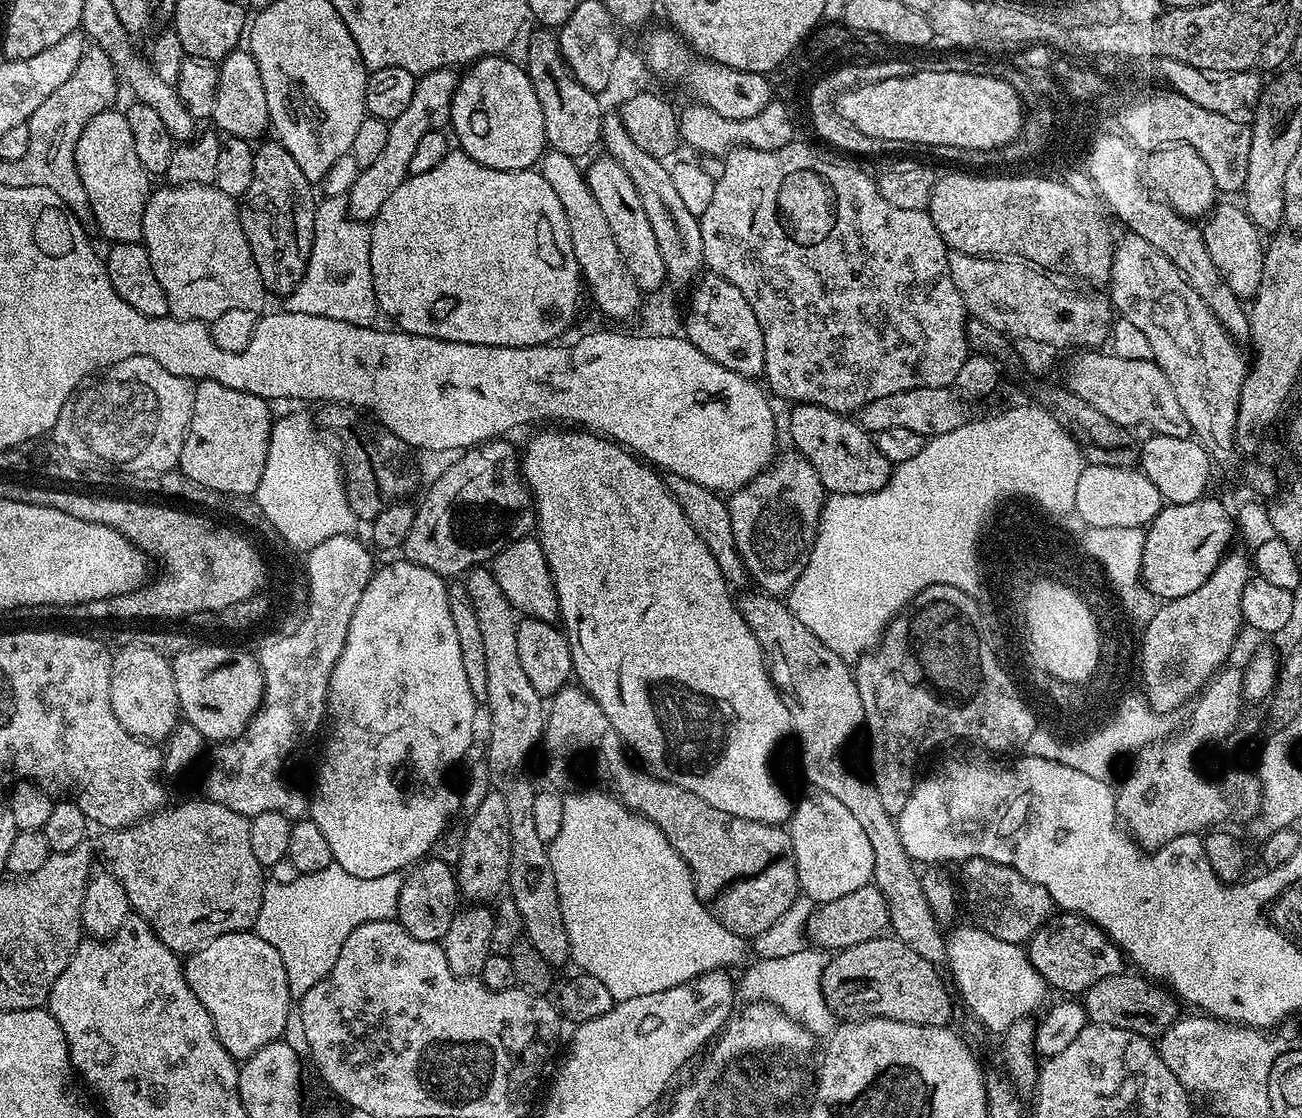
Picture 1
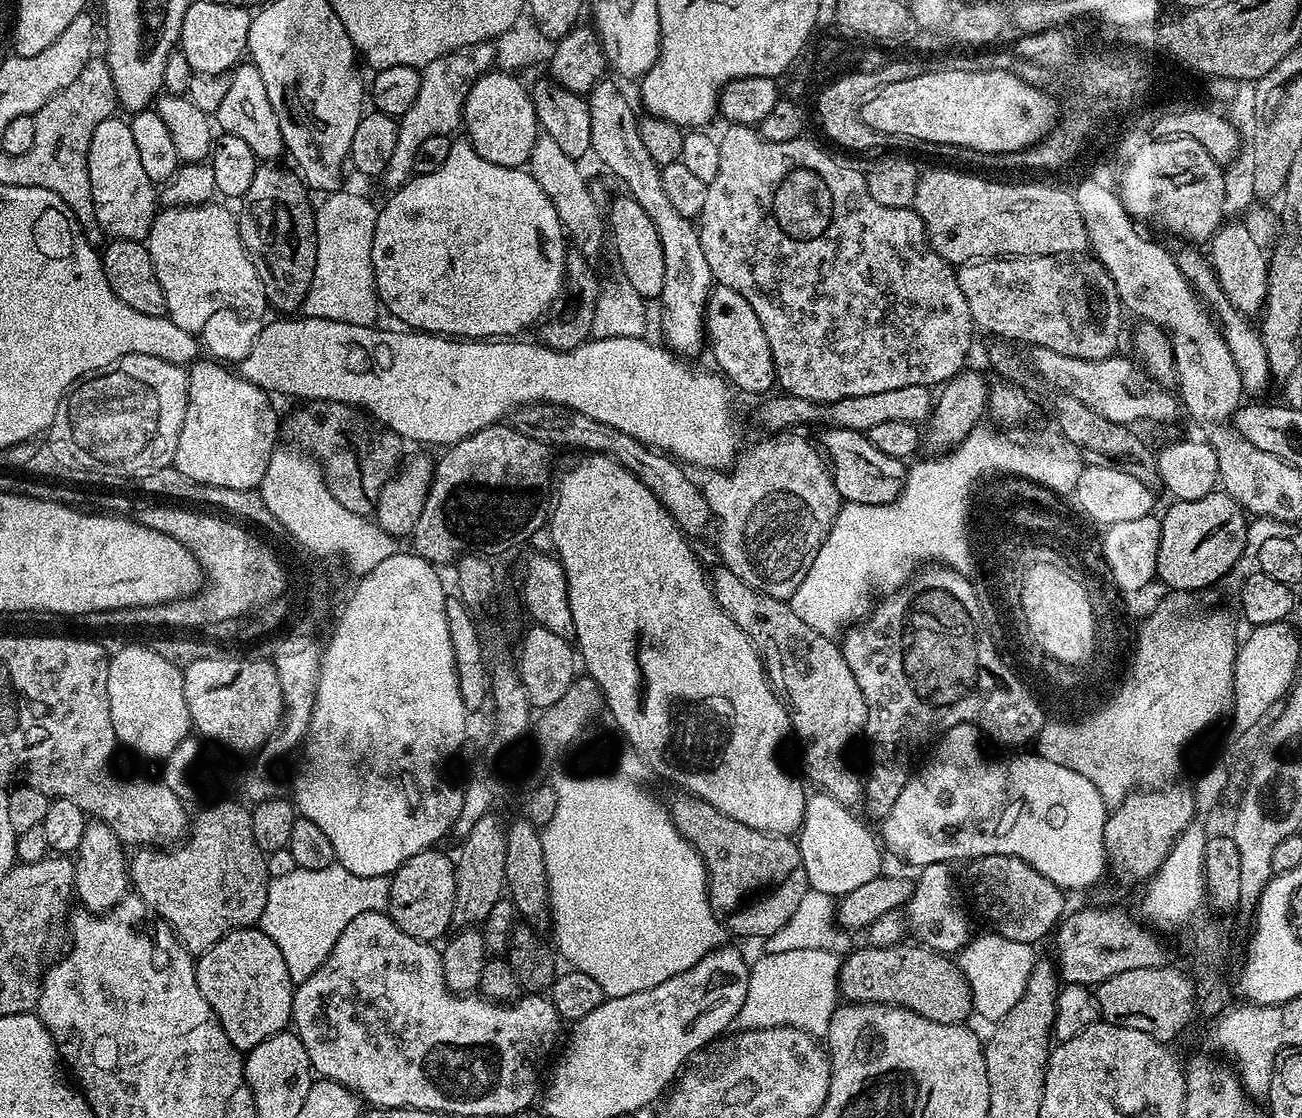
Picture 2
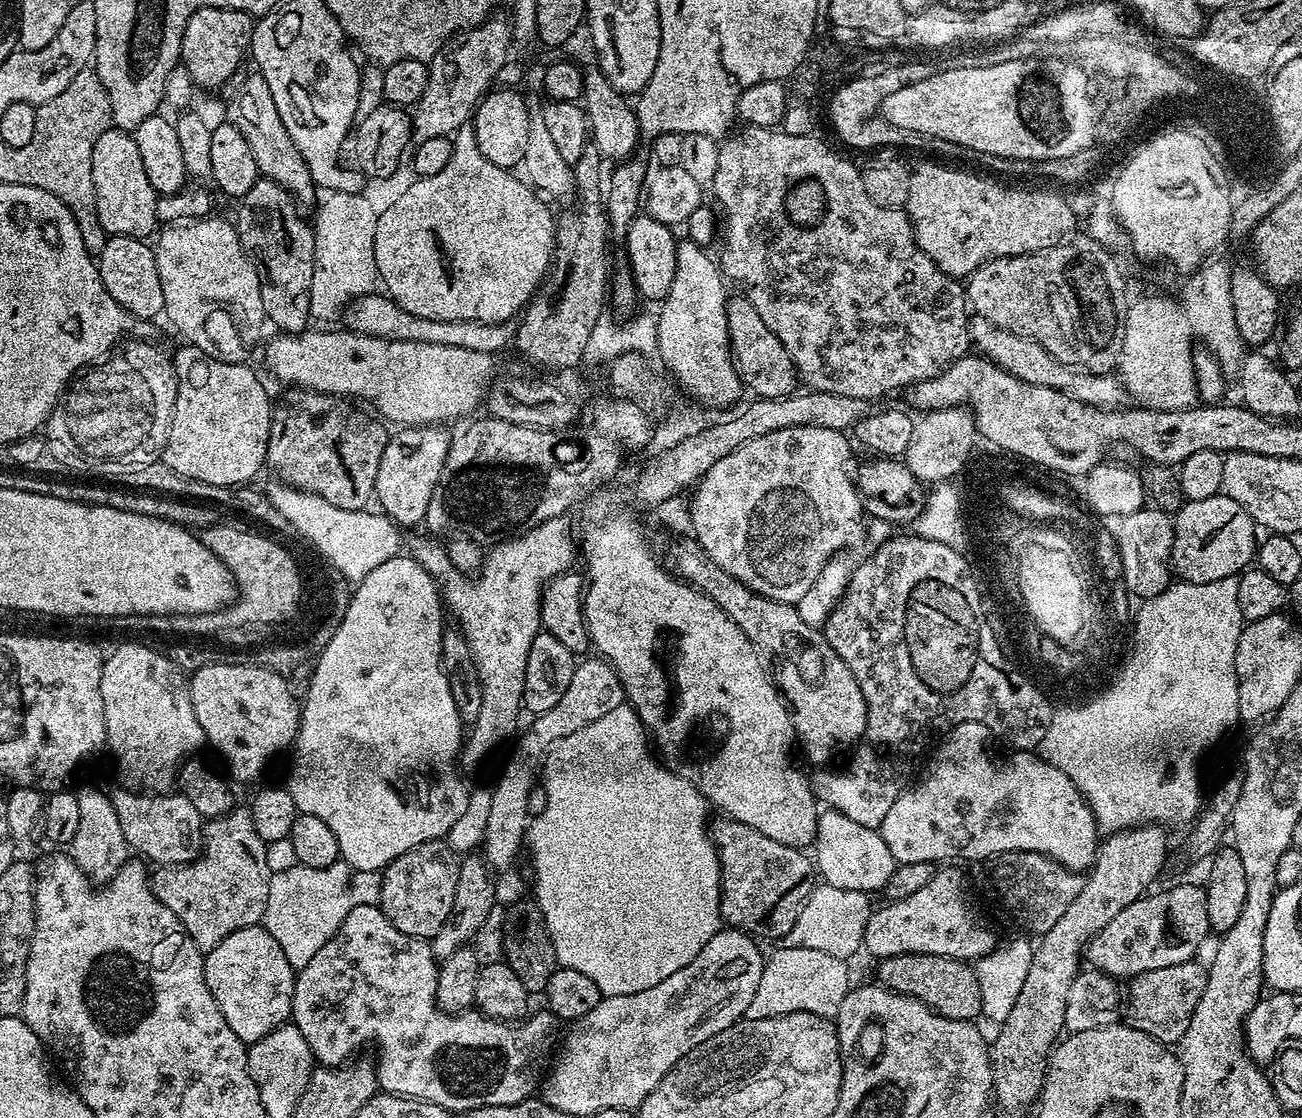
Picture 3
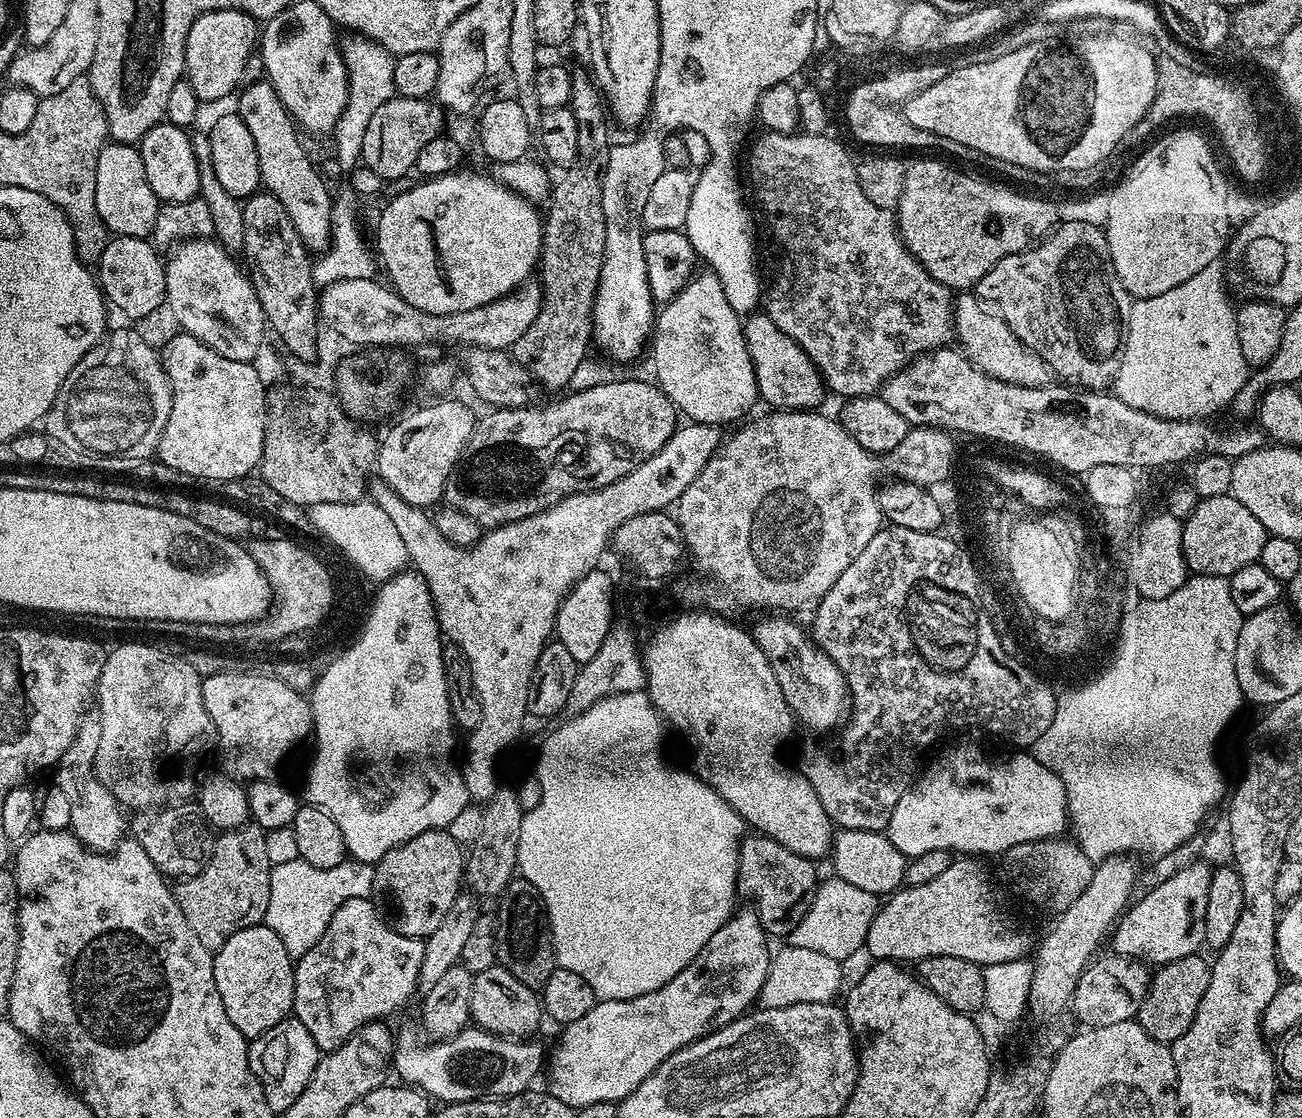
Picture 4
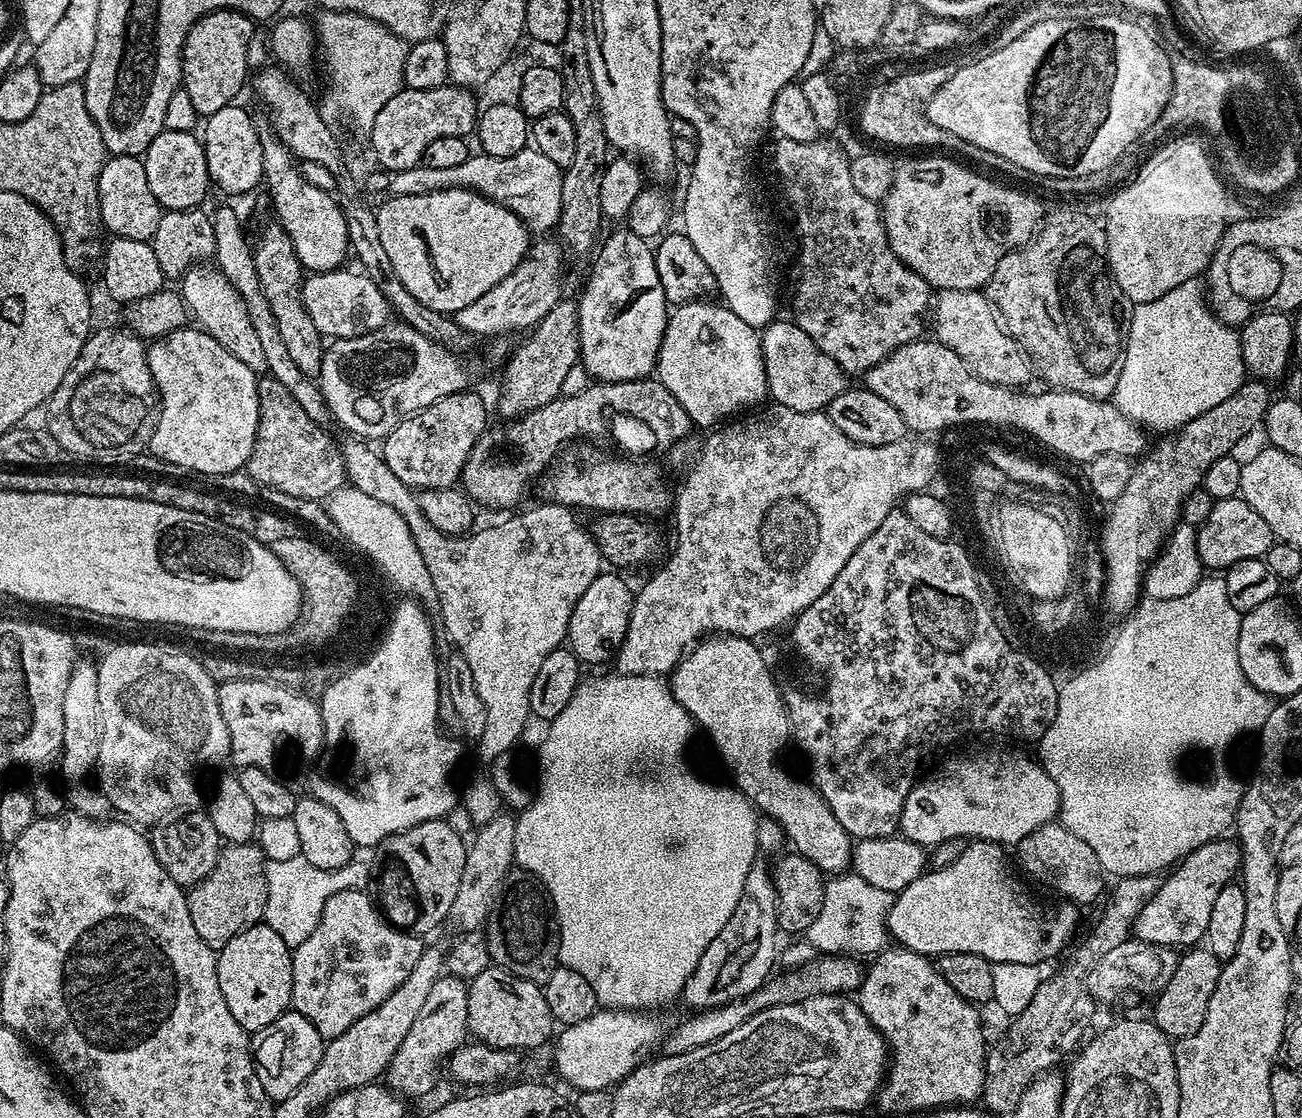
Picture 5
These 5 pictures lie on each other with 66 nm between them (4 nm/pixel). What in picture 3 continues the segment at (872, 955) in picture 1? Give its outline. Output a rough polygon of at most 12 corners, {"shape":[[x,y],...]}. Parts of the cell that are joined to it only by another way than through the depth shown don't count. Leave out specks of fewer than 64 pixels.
{"shape":[[942,954],[879,961],[879,983],[940,1016],[983,1010],[975,967]]}

